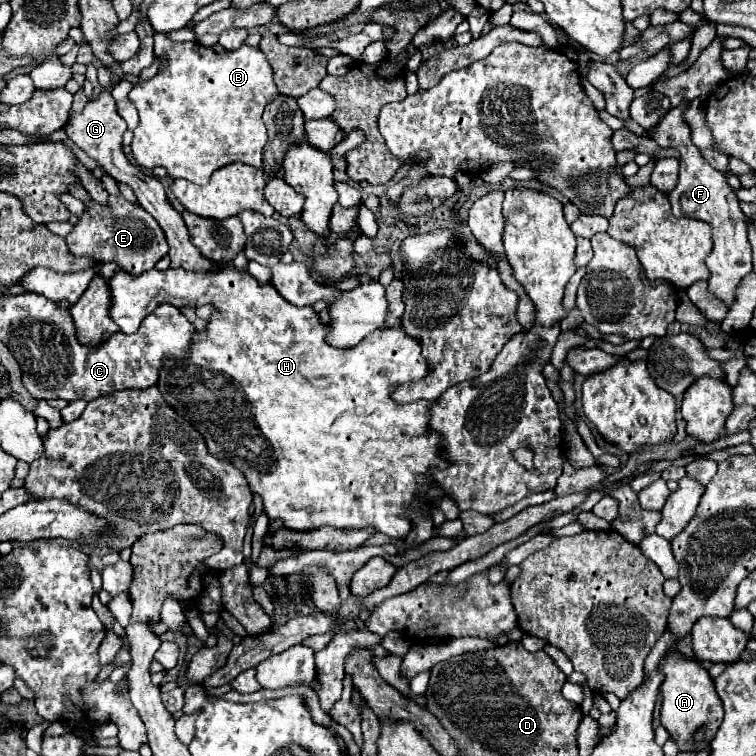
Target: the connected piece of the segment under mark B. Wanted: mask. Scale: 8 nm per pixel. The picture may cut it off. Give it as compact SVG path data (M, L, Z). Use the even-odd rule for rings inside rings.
M155 32L155 54L163 54L167 56L169 60L169 66L159 72L155 78L147 80L147 82L139 82L133 86L133 90L129 92L129 100L135 104L137 112L139 112L139 126L133 130L135 138L131 142L131 150L133 150L133 158L137 162L137 166L141 168L155 168L155 166L163 166L167 170L167 174L171 178L185 178L185 180L191 180L195 184L207 184L209 182L209 176L217 170L217 168L223 168L227 164L233 164L233 162L245 162L245 164L251 164L259 170L263 170L263 146L267 142L267 130L263 126L263 120L261 120L261 114L263 114L263 108L269 100L273 100L279 92L277 92L277 86L273 82L273 72L271 72L271 66L267 62L267 58L263 56L263 52L259 48L249 48L247 44L243 44L239 50L233 50L233 52L225 52L225 54L217 54L215 50L211 48L205 48L201 44L195 44L195 42L171 42L167 40L163 34Z

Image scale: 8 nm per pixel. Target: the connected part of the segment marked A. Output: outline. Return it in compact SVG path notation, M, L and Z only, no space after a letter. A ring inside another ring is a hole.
M679 650L667 652L667 656L661 660L661 672L665 676L663 684L659 686L659 692L663 698L661 724L667 728L671 738L677 742L679 750L693 748L693 732L701 726L705 726L705 742L711 742L711 738L715 736L723 720L723 706L715 692L709 672L695 658L685 658Z

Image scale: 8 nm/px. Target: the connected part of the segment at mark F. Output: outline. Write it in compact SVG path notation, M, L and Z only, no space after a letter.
M689 102L675 106L669 110L669 114L651 130L647 130L647 136L653 138L661 148L675 148L679 150L681 170L679 170L679 184L673 192L669 192L669 202L673 206L675 216L687 216L697 218L713 228L713 252L707 256L707 268L711 272L709 276L709 292L727 308L735 302L735 292L741 284L741 280L753 270L751 264L751 244L747 240L747 228L749 218L739 208L739 198L735 190L727 184L727 176L717 172L707 164L707 160L701 156L699 148L691 142L691 128L685 122L685 110Z

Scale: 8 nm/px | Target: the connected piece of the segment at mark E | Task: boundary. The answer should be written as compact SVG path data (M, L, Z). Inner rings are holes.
M111 196L107 208L99 208L93 200L87 202L87 212L79 218L79 224L65 236L65 240L75 256L91 256L99 262L117 262L123 270L135 276L155 268L155 264L169 252L167 238L157 220L141 206L127 202L123 196Z

